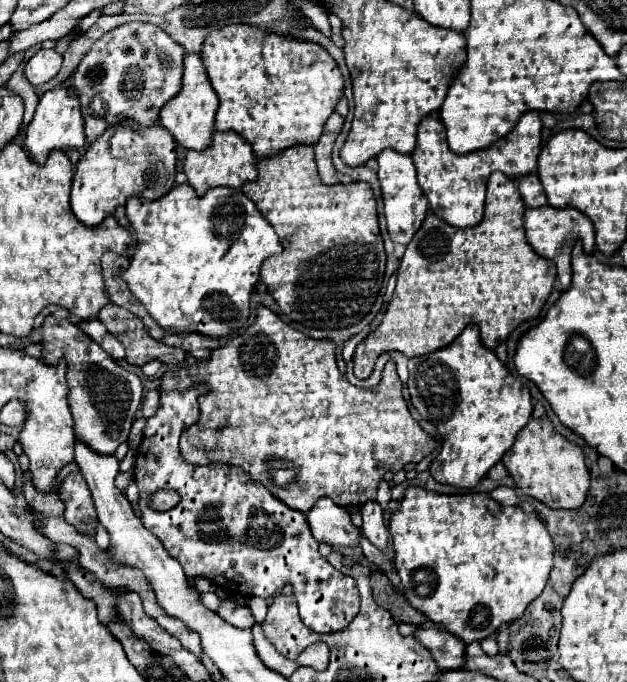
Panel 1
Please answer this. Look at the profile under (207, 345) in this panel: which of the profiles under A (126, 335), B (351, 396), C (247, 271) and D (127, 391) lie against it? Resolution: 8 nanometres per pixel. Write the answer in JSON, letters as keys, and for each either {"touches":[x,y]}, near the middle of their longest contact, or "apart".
{"A":{"touches":[173,345]},"B":{"touches":[209,354]},"C":{"touches":[190,331]},"D":"apart"}

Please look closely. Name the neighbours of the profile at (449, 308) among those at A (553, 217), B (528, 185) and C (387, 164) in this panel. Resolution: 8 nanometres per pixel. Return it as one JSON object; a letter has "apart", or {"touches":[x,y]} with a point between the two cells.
{"A":{"touches":[533,249]},"B":{"touches":[519,193]},"C":{"touches":[418,228]}}

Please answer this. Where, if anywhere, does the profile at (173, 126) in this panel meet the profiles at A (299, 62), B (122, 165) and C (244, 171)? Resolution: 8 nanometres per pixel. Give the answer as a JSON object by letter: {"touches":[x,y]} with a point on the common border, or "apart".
{"A":{"touches":[212,88]},"B":{"touches":[168,130]},"C":{"touches":[205,147]}}

